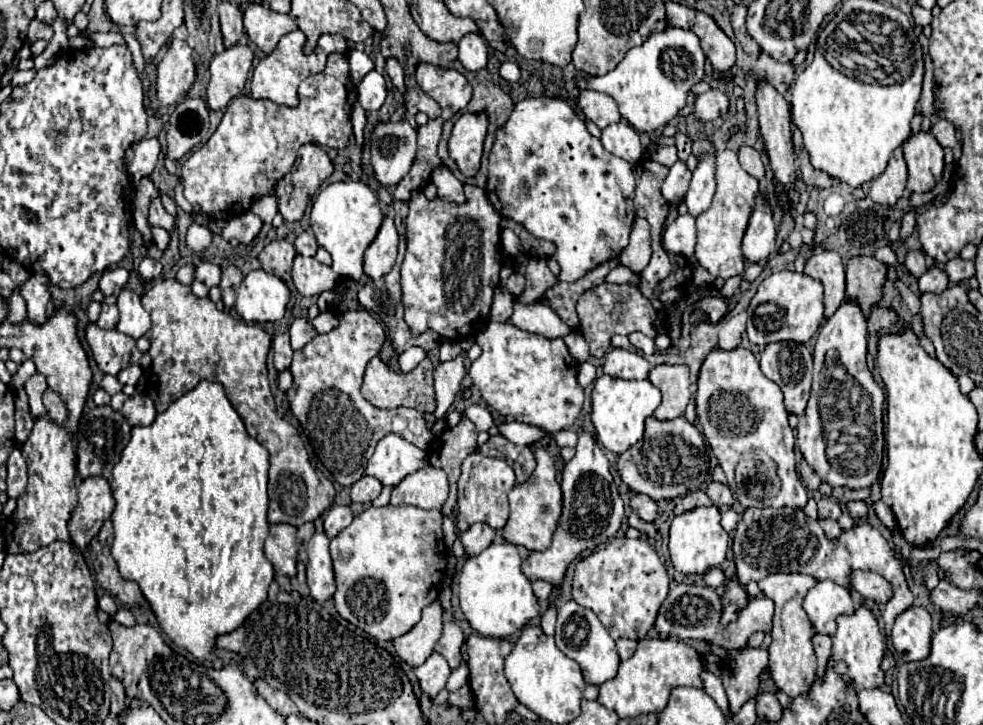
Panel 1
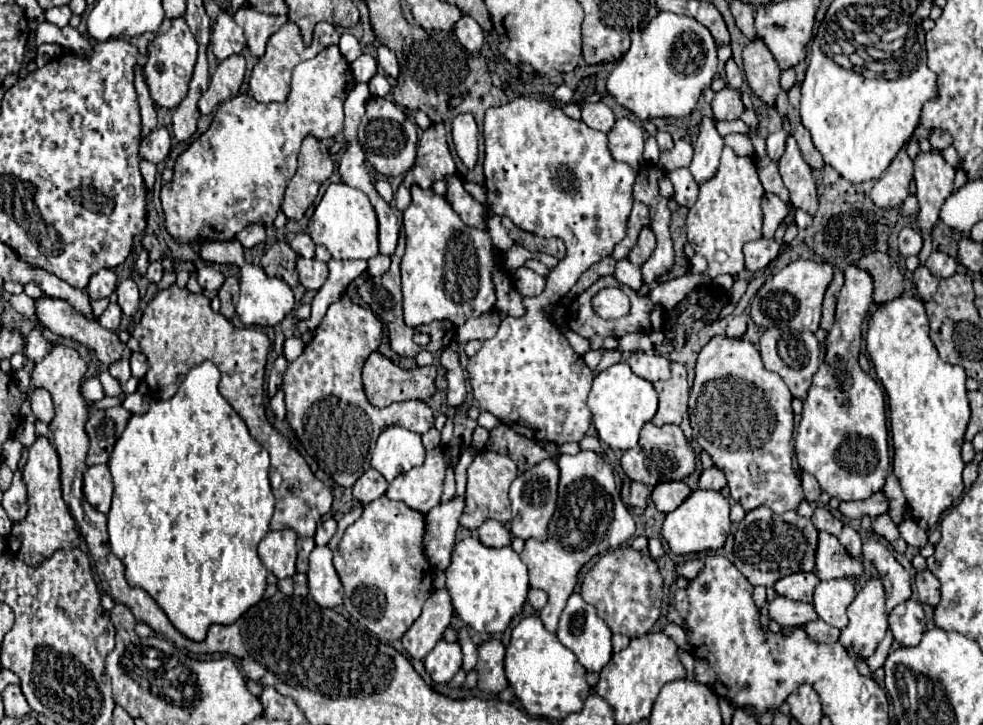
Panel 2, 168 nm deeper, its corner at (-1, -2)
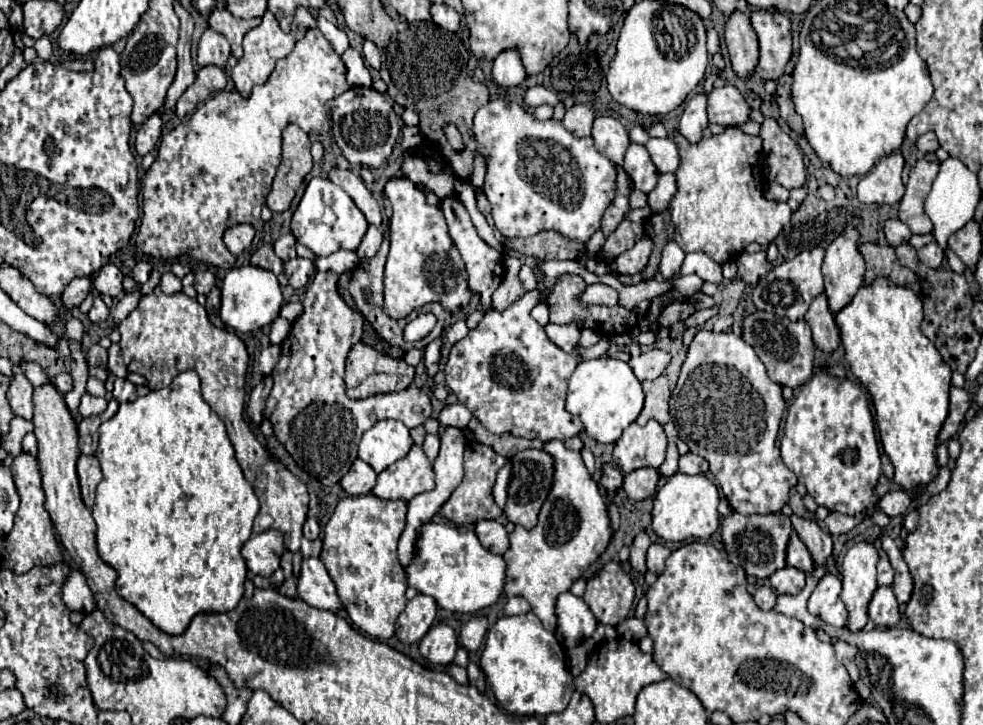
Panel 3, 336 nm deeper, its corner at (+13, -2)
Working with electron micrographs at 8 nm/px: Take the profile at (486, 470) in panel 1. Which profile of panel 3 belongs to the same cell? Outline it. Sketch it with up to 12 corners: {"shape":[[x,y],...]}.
{"shape":[[469,445],[465,477],[443,503],[455,525],[497,519],[493,501],[505,457],[489,445]]}

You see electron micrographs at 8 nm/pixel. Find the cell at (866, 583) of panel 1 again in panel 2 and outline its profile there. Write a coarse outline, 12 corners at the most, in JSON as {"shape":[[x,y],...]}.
{"shape":[[819,533],[817,577],[863,575],[863,563],[851,557],[839,539]]}

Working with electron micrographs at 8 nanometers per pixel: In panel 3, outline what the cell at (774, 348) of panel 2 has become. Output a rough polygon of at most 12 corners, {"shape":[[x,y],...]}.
{"shape":[[753,311],[743,339],[775,383],[811,379],[815,345],[803,319]]}

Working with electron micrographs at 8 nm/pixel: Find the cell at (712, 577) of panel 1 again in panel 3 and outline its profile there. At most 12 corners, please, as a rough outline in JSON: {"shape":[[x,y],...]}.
{"shape":[[661,543],[647,549],[647,569],[659,575],[671,549]]}

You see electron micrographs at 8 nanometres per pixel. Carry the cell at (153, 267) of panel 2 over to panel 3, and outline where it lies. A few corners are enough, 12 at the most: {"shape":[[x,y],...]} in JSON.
{"shape":[[139,261],[133,279],[143,285],[151,274],[151,264]]}

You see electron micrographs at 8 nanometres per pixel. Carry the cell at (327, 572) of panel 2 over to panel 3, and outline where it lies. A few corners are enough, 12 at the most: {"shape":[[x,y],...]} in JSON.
{"shape":[[303,559],[297,591],[305,603],[341,609],[321,559]]}

